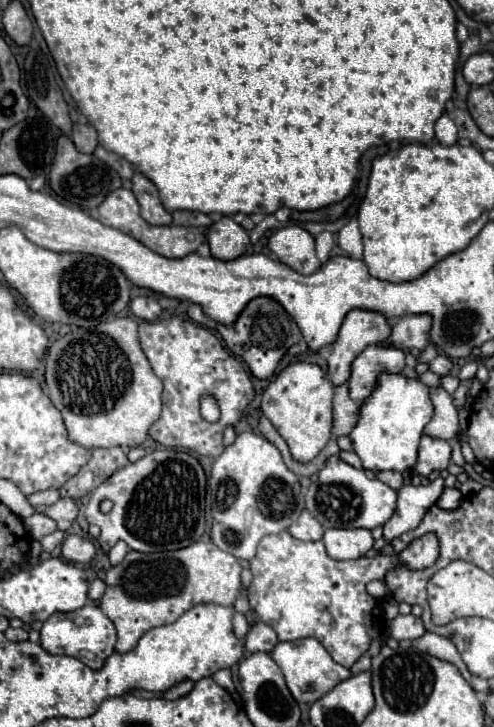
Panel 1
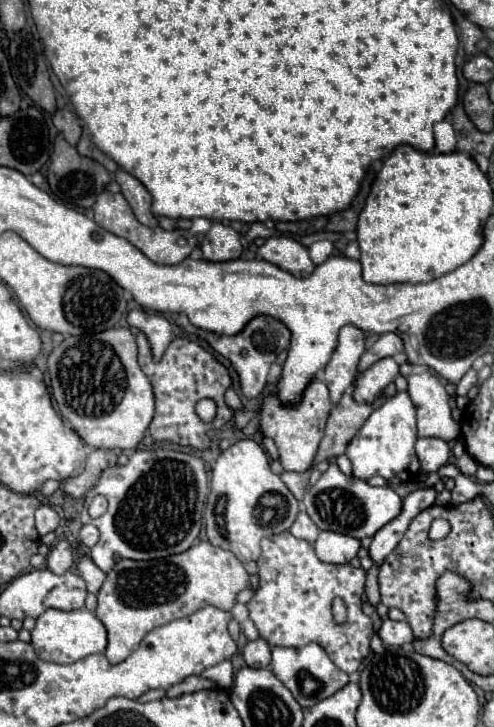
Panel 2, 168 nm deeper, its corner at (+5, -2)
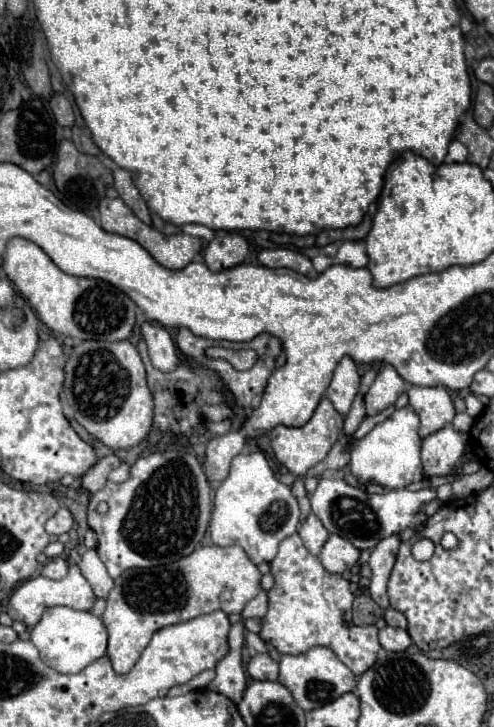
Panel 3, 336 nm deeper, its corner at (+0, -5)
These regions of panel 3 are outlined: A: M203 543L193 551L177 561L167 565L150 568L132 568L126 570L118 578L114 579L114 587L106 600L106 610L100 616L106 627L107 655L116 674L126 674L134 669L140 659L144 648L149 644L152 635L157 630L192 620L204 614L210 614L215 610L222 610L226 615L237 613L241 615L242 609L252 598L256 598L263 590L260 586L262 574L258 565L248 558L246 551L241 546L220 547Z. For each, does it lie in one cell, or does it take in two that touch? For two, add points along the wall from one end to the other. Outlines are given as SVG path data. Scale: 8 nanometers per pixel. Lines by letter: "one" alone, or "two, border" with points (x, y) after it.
A: one

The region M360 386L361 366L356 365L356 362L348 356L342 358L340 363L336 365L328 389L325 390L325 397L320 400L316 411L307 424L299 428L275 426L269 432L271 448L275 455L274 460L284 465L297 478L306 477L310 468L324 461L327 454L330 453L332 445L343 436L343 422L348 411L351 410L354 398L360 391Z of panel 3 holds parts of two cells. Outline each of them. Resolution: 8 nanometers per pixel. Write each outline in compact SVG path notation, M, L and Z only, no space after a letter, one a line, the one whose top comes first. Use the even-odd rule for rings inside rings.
M346 356L342 358L333 373L332 381L325 390L325 397L329 398L335 410L346 417L351 410L353 400L358 395L361 386L361 366Z
M323 397L320 400L318 407L312 418L299 428L291 428L286 426L275 426L269 432L271 448L274 450L274 460L279 464L284 465L291 474L297 478L306 477L306 473L310 468L317 466L319 462L324 461L327 454L330 453L332 445L343 436L343 422L345 417L342 417L335 410L329 398Z

